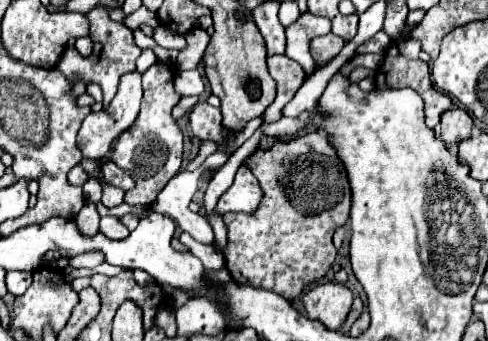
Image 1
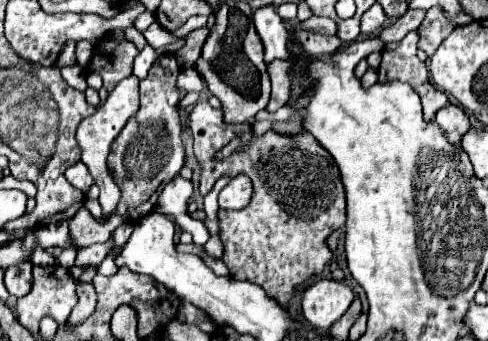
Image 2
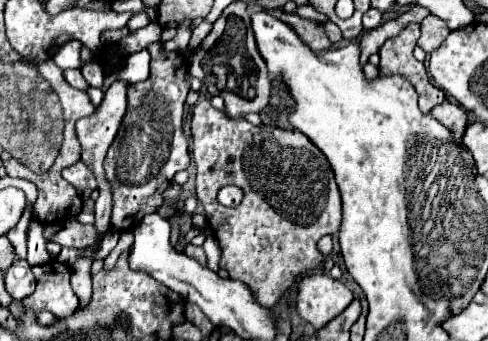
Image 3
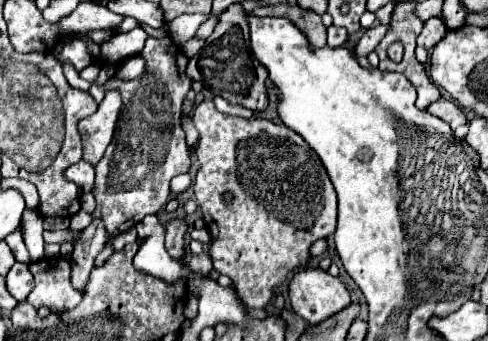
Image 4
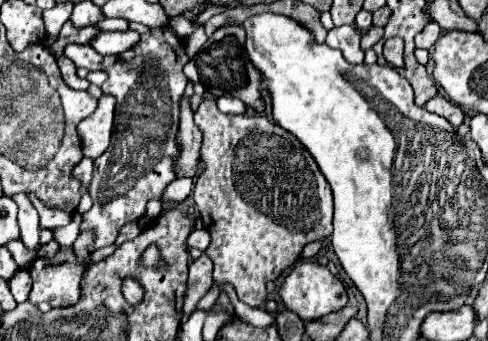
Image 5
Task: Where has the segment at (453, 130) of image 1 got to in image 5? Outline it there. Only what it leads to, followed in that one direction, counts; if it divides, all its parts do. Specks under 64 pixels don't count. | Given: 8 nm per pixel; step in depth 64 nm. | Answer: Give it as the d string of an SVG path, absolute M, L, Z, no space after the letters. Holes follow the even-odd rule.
M434 96L432 100L428 100L428 104L424 108L432 114L446 118L454 128L458 128L464 122L464 112L456 104L452 104L450 100L446 100L444 96Z

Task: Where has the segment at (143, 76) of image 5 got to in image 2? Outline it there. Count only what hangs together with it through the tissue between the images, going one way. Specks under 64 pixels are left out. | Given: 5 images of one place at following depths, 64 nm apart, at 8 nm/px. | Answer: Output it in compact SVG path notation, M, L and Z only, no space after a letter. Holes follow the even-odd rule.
M68 42L66 46L64 46L64 52L60 54L60 60L58 60L58 64L56 66L72 66L72 64L76 64L76 54L74 54L74 46L76 46L76 42ZM172 54L160 56L148 76L160 78L146 78L140 88L140 110L136 116L124 126L120 136L112 142L112 150L108 156L108 166L114 170L114 182L122 190L122 198L118 204L118 214L126 216L130 222L138 222L140 216L152 212L156 206L156 196L172 180L184 166L184 144L182 144L182 124L178 116L178 100L184 92L176 94L174 76L180 74L180 66ZM164 76L172 76L172 90L166 86Z

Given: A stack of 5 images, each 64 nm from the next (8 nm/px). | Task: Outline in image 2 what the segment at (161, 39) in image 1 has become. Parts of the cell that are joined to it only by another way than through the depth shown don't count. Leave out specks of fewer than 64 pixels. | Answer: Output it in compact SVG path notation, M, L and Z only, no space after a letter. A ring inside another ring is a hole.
M154 22L154 24L144 32L144 36L146 36L148 44L150 44L150 46L154 46L154 48L158 48L158 50L178 40L172 32L168 32L168 30L160 28L160 24L156 24L156 22Z

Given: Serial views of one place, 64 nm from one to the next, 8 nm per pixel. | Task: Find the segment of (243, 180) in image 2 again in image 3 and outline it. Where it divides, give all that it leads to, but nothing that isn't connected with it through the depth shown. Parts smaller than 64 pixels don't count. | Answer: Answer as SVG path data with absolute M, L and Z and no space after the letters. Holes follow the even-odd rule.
M230 184L230 186L224 186L220 192L218 192L218 202L222 206L238 206L244 198L244 190Z

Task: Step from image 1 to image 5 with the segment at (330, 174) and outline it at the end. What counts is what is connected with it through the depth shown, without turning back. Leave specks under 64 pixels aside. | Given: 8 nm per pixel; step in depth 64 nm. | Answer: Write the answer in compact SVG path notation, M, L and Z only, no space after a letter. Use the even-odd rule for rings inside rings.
M204 98L194 112L194 122L204 134L204 140L200 148L202 172L194 184L192 196L200 210L204 228L212 236L206 256L214 262L214 282L230 282L242 302L260 308L266 302L266 284L274 282L286 268L296 264L308 242L324 240L332 234L334 198L330 184L302 142L264 116L222 114L216 108L214 98Z

